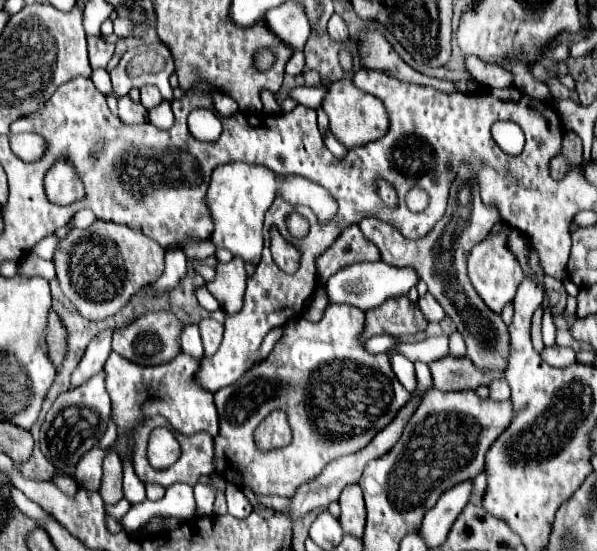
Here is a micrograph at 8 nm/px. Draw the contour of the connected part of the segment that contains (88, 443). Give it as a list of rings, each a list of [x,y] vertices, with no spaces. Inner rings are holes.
[[[100,371],[84,385],[58,395],[40,427],[40,449],[54,467],[66,467],[80,461],[80,457],[98,445],[110,419],[110,397],[104,387],[104,373]]]

